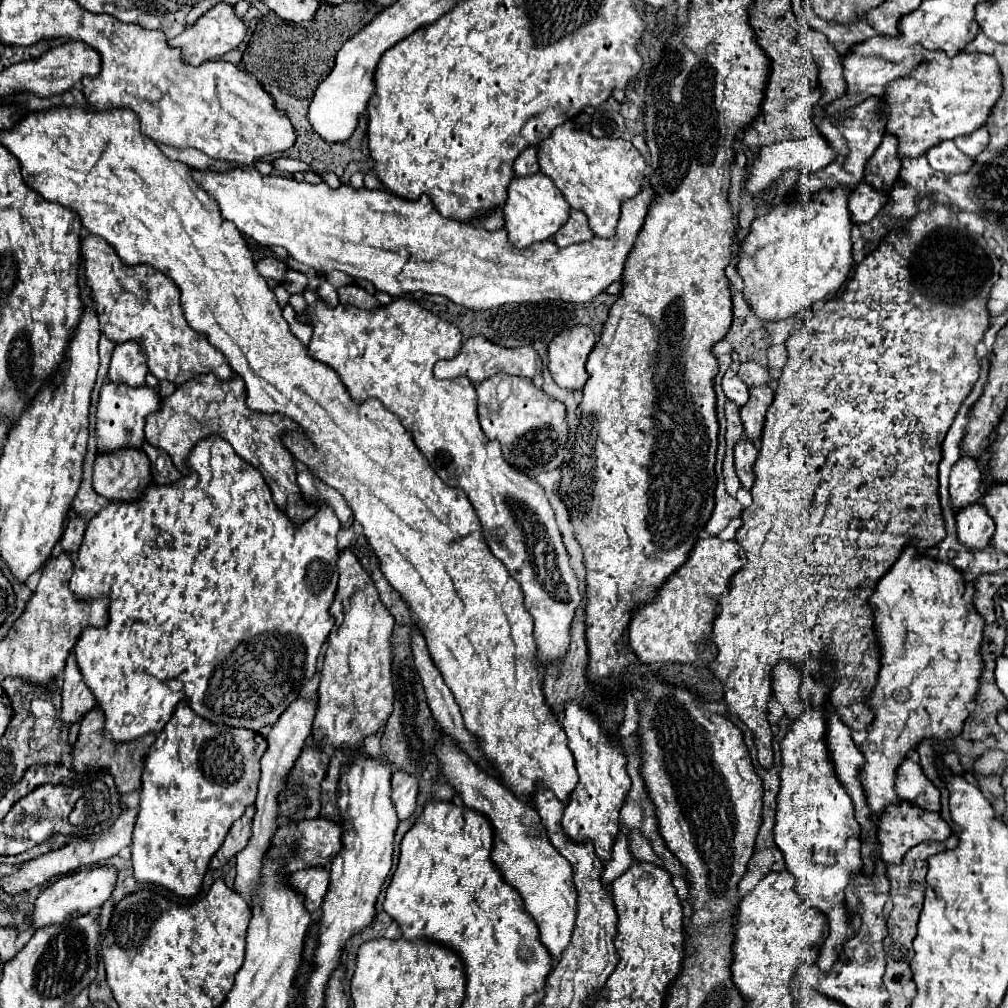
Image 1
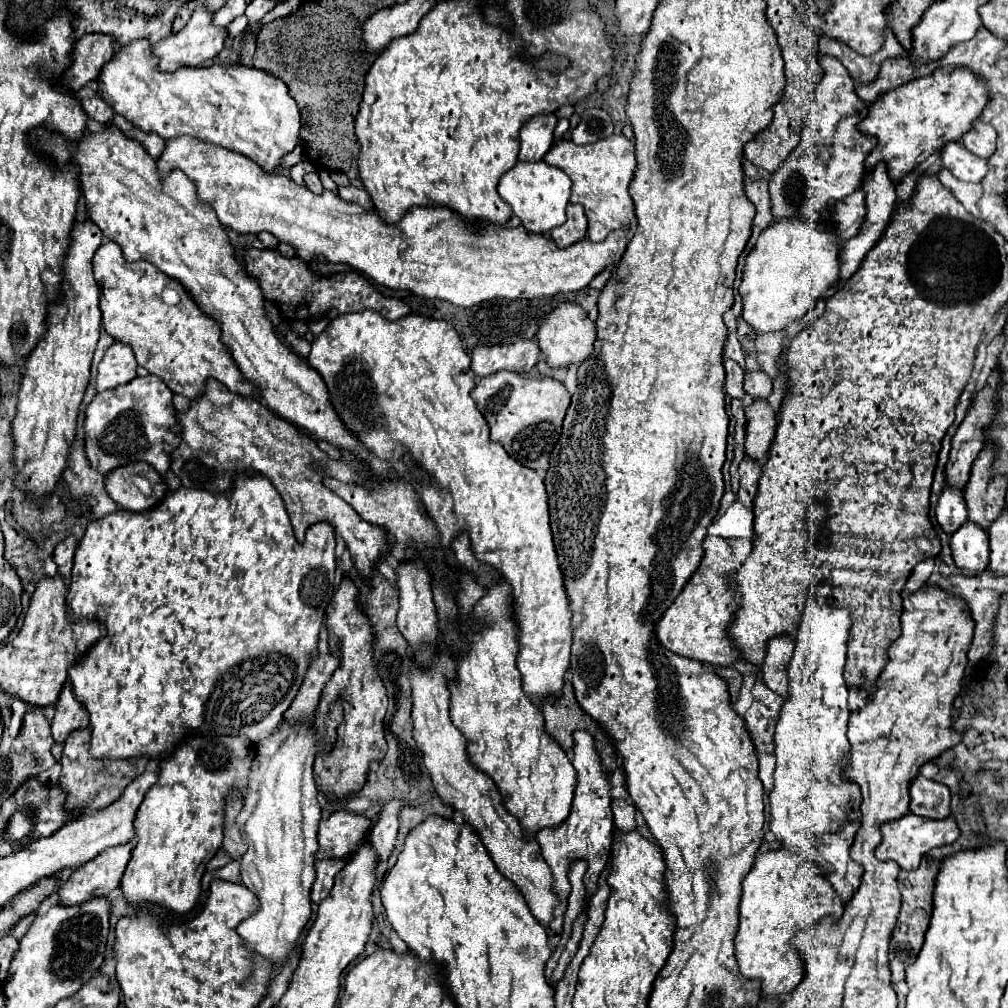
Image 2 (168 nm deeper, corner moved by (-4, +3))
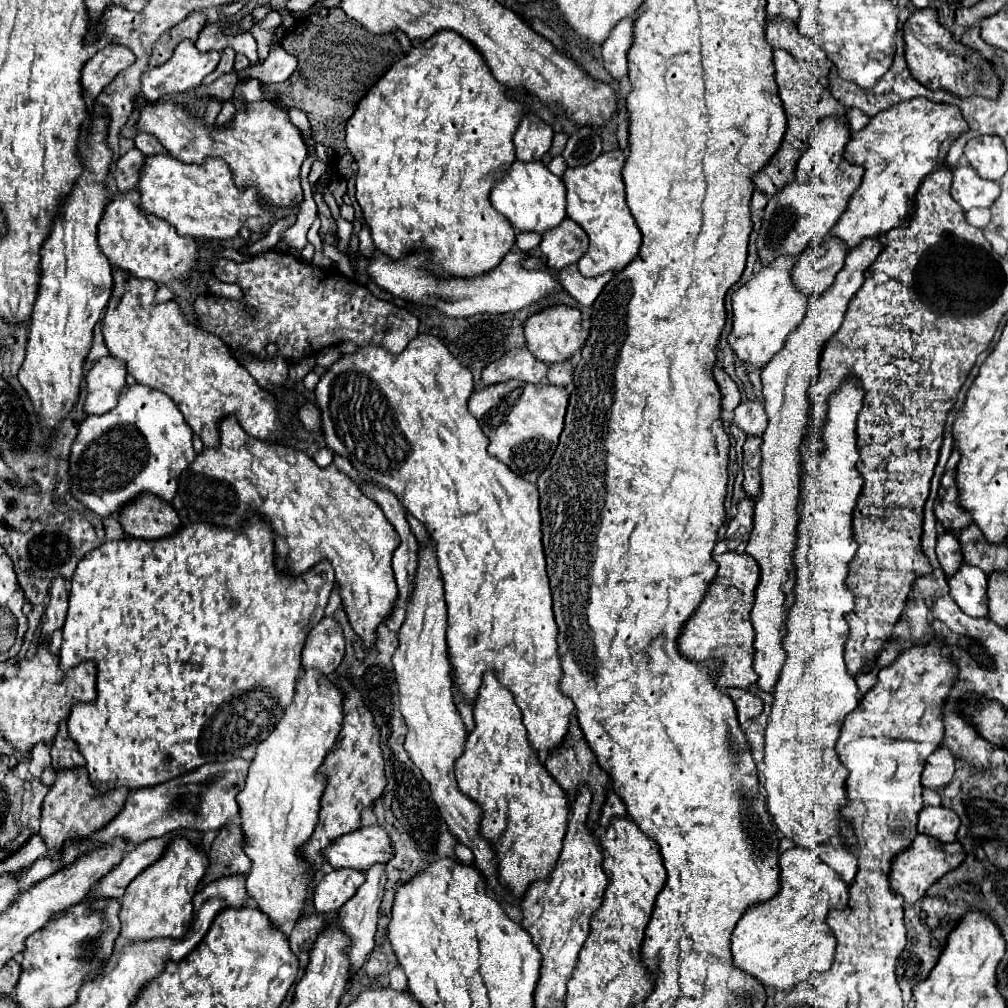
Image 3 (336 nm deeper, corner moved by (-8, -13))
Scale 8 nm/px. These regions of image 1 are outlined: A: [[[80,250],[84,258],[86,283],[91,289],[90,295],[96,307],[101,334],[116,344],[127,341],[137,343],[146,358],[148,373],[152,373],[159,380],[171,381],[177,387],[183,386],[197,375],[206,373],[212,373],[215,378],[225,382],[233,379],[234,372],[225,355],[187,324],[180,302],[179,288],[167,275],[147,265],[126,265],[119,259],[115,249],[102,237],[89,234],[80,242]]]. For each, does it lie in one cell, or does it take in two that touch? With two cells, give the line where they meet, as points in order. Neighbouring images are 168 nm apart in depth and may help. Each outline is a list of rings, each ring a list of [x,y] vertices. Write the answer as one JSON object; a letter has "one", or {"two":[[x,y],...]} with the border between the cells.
{"A":"one"}

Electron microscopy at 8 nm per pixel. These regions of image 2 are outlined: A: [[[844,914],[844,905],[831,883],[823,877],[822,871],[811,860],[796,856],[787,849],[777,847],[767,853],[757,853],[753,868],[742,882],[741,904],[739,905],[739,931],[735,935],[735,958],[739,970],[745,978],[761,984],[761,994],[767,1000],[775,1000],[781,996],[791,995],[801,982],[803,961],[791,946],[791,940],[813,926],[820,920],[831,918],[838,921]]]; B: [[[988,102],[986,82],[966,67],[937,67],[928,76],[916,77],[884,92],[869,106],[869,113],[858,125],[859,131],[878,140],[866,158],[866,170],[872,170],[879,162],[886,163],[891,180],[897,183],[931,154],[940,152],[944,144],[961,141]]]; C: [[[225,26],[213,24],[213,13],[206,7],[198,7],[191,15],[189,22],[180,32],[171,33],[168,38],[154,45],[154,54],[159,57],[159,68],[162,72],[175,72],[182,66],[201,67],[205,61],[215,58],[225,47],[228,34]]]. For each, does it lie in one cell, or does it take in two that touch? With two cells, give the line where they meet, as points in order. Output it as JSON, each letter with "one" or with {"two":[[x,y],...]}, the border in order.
{"A":"one","B":"one","C":"one"}

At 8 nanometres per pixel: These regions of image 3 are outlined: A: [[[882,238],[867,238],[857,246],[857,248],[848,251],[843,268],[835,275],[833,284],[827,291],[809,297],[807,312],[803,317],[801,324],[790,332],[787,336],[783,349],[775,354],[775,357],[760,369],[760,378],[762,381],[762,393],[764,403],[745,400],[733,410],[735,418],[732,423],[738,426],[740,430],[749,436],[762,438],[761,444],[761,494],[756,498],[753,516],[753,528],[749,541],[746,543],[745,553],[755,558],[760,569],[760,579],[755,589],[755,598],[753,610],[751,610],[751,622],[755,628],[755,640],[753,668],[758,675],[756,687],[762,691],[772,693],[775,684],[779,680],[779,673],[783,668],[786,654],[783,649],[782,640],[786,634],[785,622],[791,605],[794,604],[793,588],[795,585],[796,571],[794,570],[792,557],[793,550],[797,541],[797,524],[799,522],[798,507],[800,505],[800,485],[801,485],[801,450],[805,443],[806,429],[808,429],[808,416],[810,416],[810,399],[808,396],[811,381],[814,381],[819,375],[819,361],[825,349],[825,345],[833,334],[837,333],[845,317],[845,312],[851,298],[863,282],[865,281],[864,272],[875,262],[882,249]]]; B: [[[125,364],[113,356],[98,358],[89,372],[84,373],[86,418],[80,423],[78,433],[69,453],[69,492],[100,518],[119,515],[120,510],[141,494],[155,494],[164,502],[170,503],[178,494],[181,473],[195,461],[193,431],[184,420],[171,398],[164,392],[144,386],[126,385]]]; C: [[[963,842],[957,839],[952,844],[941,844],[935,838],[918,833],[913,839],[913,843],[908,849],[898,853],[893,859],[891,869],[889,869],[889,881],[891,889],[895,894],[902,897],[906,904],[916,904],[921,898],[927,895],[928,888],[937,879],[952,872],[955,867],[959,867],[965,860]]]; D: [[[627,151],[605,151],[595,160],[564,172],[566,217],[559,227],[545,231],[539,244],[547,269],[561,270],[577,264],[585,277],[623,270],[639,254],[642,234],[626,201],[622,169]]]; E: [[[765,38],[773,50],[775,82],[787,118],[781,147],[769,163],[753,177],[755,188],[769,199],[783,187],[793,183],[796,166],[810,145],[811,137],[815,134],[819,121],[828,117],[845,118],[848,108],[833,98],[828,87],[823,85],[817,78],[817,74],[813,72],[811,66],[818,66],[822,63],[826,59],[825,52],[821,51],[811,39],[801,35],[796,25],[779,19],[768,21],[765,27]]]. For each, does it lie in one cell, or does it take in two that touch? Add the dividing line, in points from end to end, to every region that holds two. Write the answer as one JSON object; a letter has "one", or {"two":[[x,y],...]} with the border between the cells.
{"A":{"two":[[764,403],[767,425],[762,436]]},"B":{"two":[[125,384],[121,388],[118,399],[113,407],[100,414],[86,415]]},"C":"one","D":{"two":[[566,217],[568,216],[572,219],[585,232],[588,238],[587,249],[576,263]]},"E":"one"}

